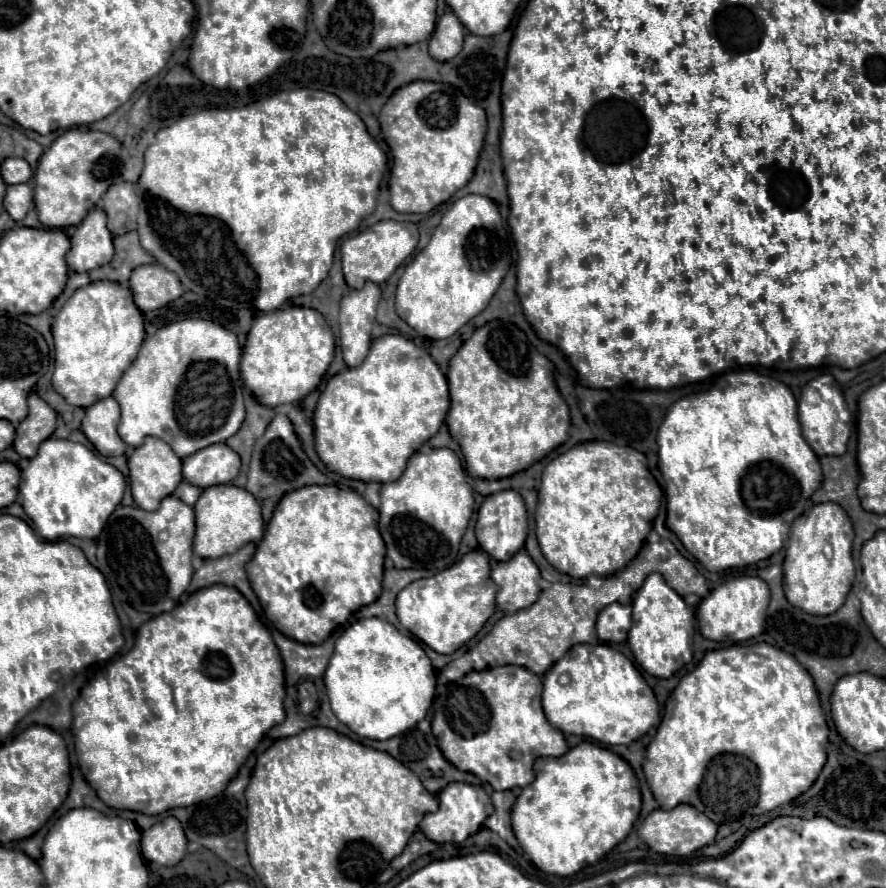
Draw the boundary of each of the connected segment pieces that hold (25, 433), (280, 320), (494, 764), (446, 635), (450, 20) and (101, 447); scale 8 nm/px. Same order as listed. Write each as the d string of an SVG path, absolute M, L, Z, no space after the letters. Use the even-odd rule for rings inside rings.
M36 393L28 397L28 417L16 427L14 449L20 457L34 457L40 443L48 439L56 429L56 413L54 409L42 401Z
M286 307L254 319L242 348L240 373L244 385L266 407L304 399L314 391L334 357L334 335L322 313L308 307Z
M516 665L470 671L462 679L448 683L434 701L432 717L432 733L442 755L456 769L490 783L494 791L530 785L538 757L560 757L568 751L564 735L548 723L540 697L542 679ZM512 751L518 751L520 757L512 759Z
M474 549L434 577L418 579L404 587L396 597L396 615L412 635L436 653L454 653L470 641L494 613L496 593L498 587L490 579L490 557L482 549Z
M448 11L440 17L436 25L436 31L428 45L428 53L436 61L450 61L462 51L462 43L464 43L464 25L452 11Z
M114 397L100 399L98 403L86 407L82 431L100 455L124 455L128 451L128 447L116 433L118 421L120 407L114 401Z

